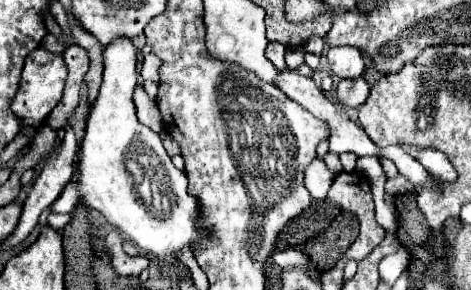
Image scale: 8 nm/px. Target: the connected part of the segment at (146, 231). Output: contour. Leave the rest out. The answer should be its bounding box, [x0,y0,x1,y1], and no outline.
[50,38,212,268]

